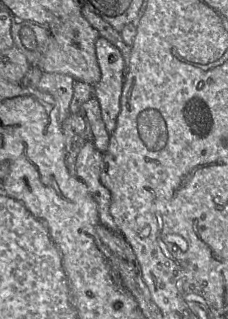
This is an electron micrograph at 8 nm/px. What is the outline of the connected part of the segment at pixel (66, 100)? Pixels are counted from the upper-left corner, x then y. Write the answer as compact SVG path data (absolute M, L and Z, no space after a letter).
M43 72L37 85L37 89L49 93L57 102L61 127L62 122L71 114L70 102L75 81L70 75Z

